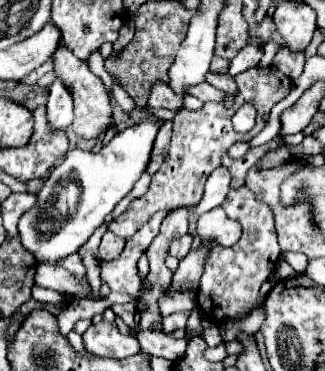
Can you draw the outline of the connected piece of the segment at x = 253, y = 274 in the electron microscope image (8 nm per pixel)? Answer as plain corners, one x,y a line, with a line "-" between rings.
247,186
239,190
229,190
223,210
229,218
237,220
243,226
243,236
231,248
215,246
209,252
205,270
201,276
201,288
197,294
199,308
217,324
225,320
235,320
237,314
249,310
259,294
263,282
273,274
279,260
279,244
273,226
273,212
267,204
257,202

